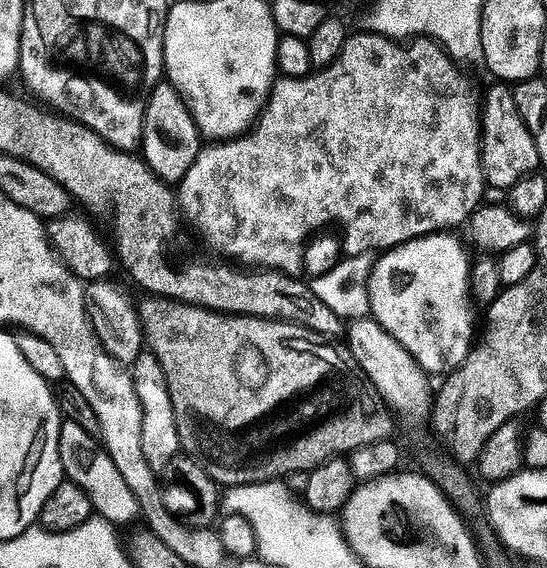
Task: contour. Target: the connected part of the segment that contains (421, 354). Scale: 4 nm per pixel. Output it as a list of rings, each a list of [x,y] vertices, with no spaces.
[[[436,234],[434,236],[423,236],[419,240],[410,240],[407,244],[387,249],[386,252],[382,253],[382,255],[376,259],[379,261],[377,261],[372,268],[369,268],[369,283],[367,289],[369,290],[369,302],[371,303],[371,316],[386,332],[393,334],[393,338],[397,338],[397,342],[401,342],[401,346],[405,346],[405,350],[422,366],[423,371],[432,377],[439,375],[439,377],[442,377],[444,374],[451,374],[462,367],[463,363],[467,361],[467,355],[471,353],[473,341],[477,336],[477,328],[475,332],[475,312],[471,309],[471,304],[473,305],[473,293],[471,291],[473,260],[467,257],[467,252],[463,249],[462,242],[455,236],[458,235]]]

